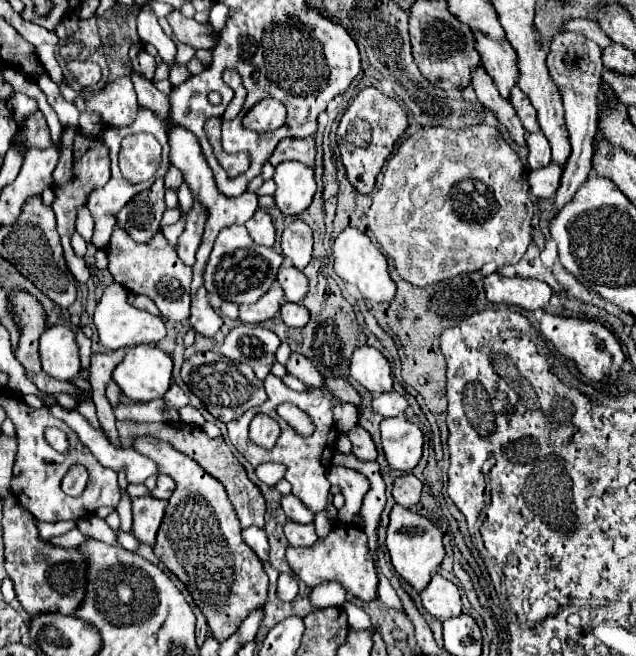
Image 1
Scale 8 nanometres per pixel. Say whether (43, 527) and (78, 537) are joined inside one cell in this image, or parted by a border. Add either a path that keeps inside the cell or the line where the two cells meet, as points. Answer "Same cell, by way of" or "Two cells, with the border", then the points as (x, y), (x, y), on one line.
Two cells, with the border (46, 541), (50, 538), (53, 538), (54, 536), (61, 536), (62, 534), (66, 534), (66, 532), (69, 532), (70, 530), (73, 530), (76, 527)

